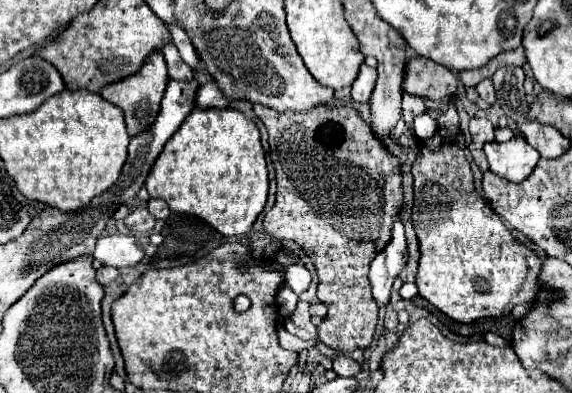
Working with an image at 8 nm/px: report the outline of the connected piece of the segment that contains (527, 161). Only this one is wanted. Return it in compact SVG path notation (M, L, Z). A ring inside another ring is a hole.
M513 136L503 144L487 142L483 150L489 160L489 170L515 184L525 180L539 160L537 150L533 150L521 136Z

